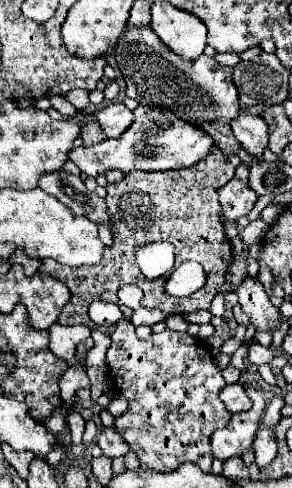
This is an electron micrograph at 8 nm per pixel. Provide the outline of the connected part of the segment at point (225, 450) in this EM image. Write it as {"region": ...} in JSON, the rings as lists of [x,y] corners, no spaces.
{"region":[[[251,384],[244,386],[247,396],[253,406],[249,411],[235,413],[227,427],[217,429],[211,435],[213,457],[227,461],[231,457],[241,457],[245,451],[251,449],[255,433],[259,429],[259,419],[266,408],[266,401],[262,391],[255,389]]]}

